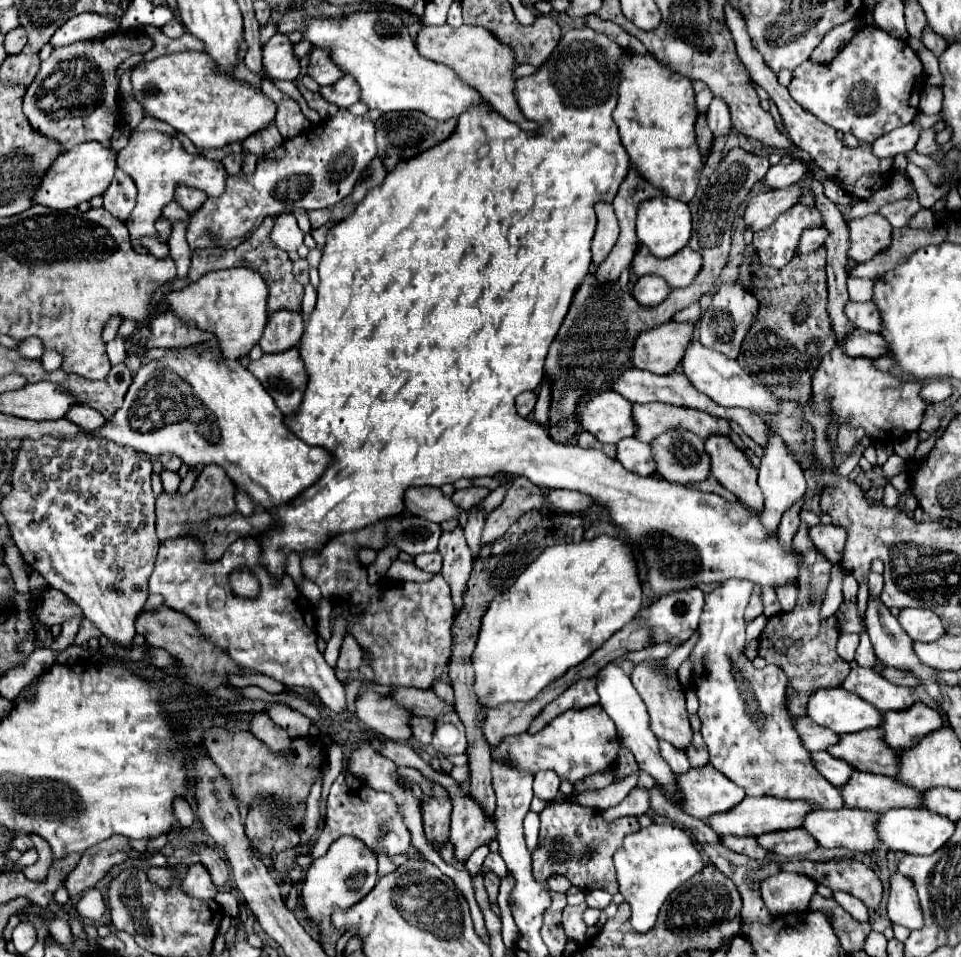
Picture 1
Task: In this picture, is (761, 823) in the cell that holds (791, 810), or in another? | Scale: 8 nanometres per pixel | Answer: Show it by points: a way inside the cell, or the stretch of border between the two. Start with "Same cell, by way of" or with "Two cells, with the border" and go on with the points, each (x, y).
Same cell, by way of (773, 815)

